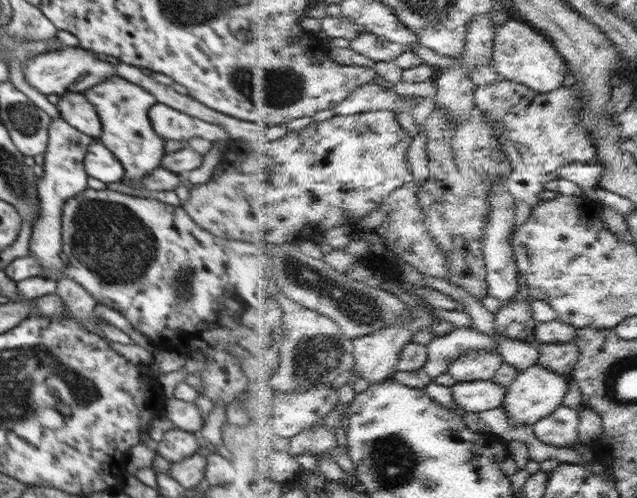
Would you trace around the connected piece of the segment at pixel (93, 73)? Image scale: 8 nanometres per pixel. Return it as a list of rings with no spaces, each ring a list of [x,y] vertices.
[[[64,47],[56,51],[35,54],[23,63],[24,78],[28,85],[44,94],[63,95],[66,91],[86,92],[96,84],[102,84],[114,76],[118,76],[114,65],[100,59],[96,53],[82,47]]]

